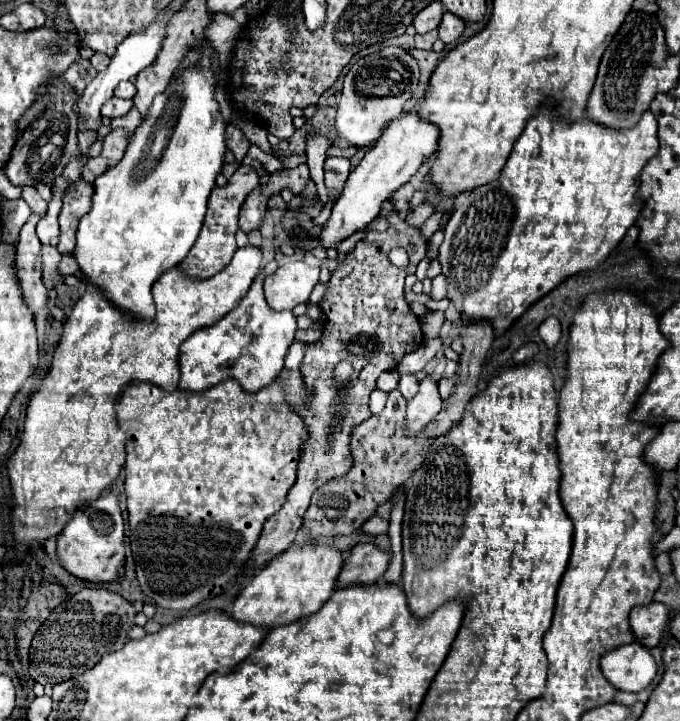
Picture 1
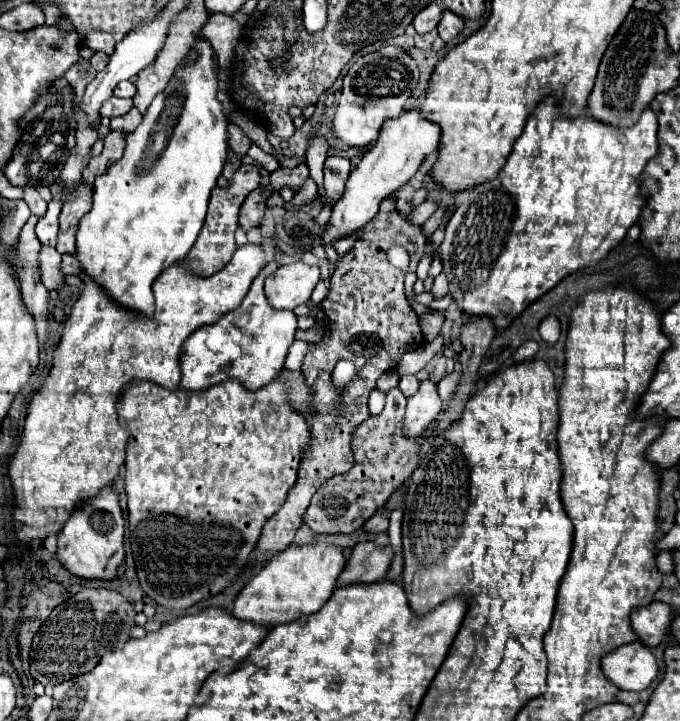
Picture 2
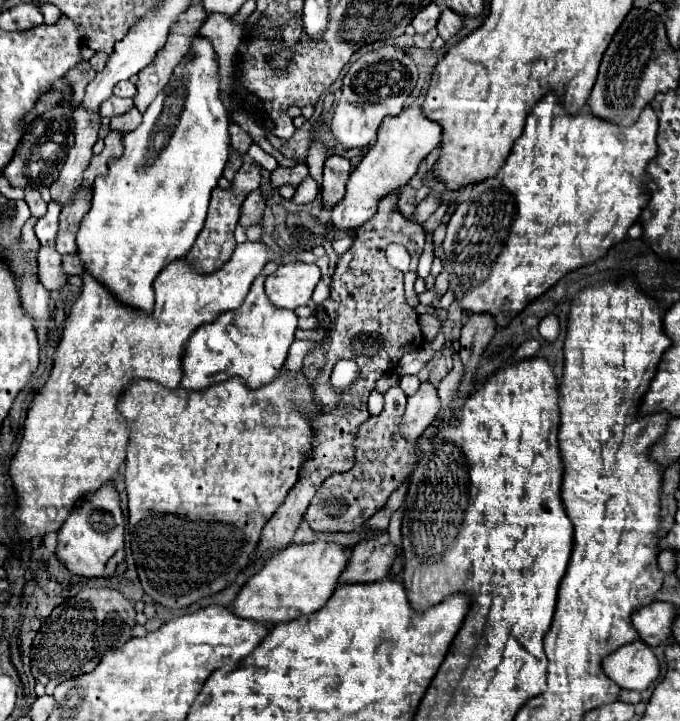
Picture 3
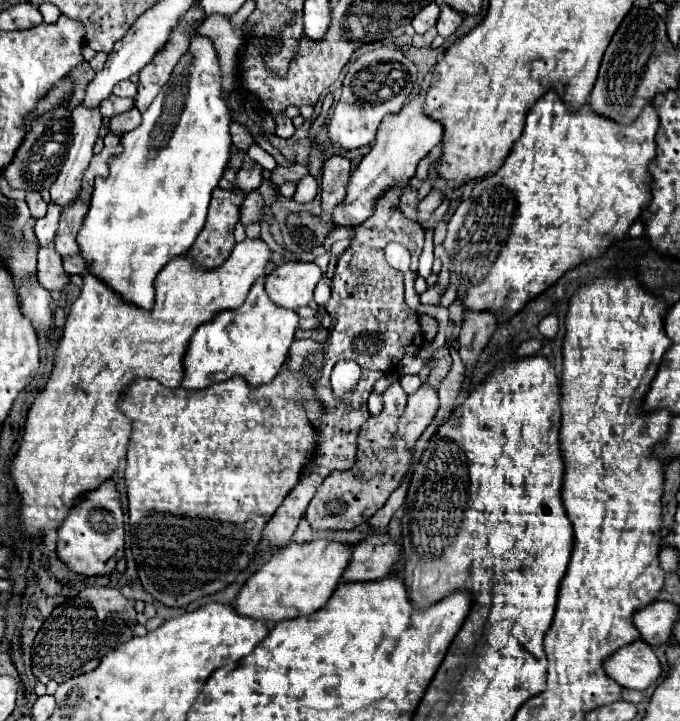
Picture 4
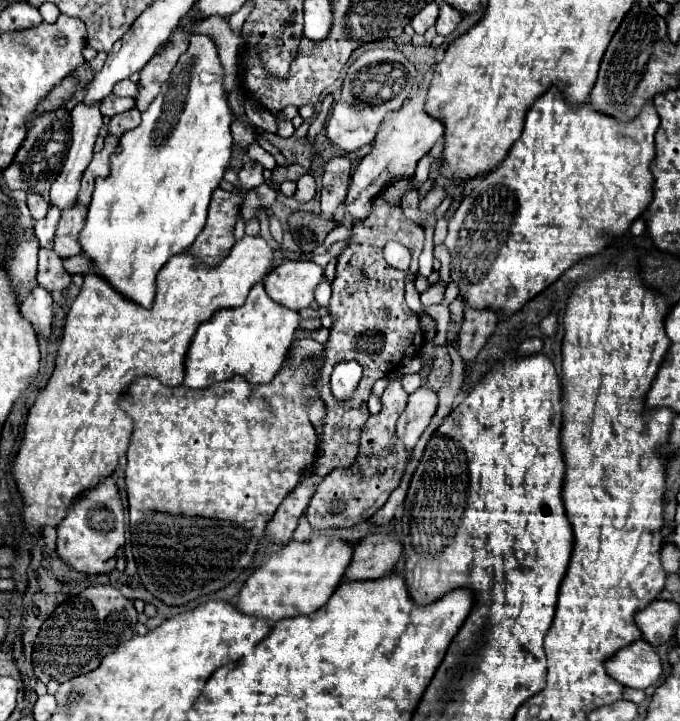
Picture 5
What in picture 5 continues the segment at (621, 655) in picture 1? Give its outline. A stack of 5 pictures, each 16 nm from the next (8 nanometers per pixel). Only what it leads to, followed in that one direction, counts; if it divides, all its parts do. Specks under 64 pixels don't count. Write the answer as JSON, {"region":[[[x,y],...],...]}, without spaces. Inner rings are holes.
{"region":[[[636,640],[606,660],[606,672],[626,688],[646,690],[662,676],[662,662],[652,644]]]}

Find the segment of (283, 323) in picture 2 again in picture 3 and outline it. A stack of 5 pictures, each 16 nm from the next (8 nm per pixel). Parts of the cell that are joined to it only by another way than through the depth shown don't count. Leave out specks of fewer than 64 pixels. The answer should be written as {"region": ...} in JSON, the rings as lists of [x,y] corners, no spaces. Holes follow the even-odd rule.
{"region":[[[268,262],[261,275],[254,280],[240,308],[224,312],[216,322],[200,326],[188,338],[182,354],[182,388],[204,390],[234,376],[248,388],[260,388],[270,384],[280,374],[288,348],[294,342],[298,316],[292,310],[274,308],[264,294],[264,279],[277,268],[275,262]]]}

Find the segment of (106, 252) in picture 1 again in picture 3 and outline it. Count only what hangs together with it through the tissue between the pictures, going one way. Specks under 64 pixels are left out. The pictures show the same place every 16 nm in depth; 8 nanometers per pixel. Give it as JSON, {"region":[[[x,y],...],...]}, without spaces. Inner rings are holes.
{"region":[[[196,38],[190,52],[194,58],[184,60],[174,70],[168,86],[148,106],[142,124],[124,136],[124,154],[114,160],[106,176],[98,176],[92,190],[92,208],[82,218],[76,234],[78,258],[86,272],[98,280],[118,302],[134,310],[152,314],[154,310],[154,280],[174,260],[180,260],[192,248],[198,232],[204,226],[210,192],[228,160],[230,136],[228,114],[218,98],[220,76],[212,44],[206,38]]]}

